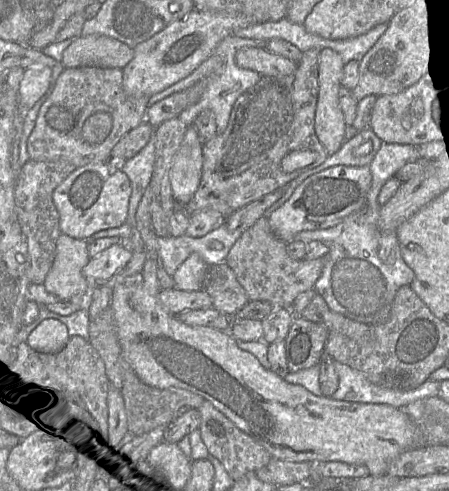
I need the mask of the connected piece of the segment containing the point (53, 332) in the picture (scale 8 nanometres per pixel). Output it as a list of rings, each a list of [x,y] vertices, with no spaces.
[[[45,319],[31,331],[25,343],[36,352],[52,354],[62,350],[69,338],[67,327],[63,323]]]

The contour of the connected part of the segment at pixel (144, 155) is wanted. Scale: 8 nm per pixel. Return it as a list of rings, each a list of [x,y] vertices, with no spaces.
[[[155,136],[132,158],[126,160],[122,172],[128,177],[131,195],[126,223],[134,228],[136,212],[142,195],[149,185],[155,160]]]

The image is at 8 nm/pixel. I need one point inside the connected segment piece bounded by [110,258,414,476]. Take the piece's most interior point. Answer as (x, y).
(291, 423)

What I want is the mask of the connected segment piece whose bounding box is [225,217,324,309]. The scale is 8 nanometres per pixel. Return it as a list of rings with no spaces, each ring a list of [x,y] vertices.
[[[260,217],[229,250],[225,262],[233,270],[249,301],[273,303],[289,308],[298,294],[312,289],[322,273],[324,258],[294,259],[287,252],[287,242],[272,231],[268,218]]]

